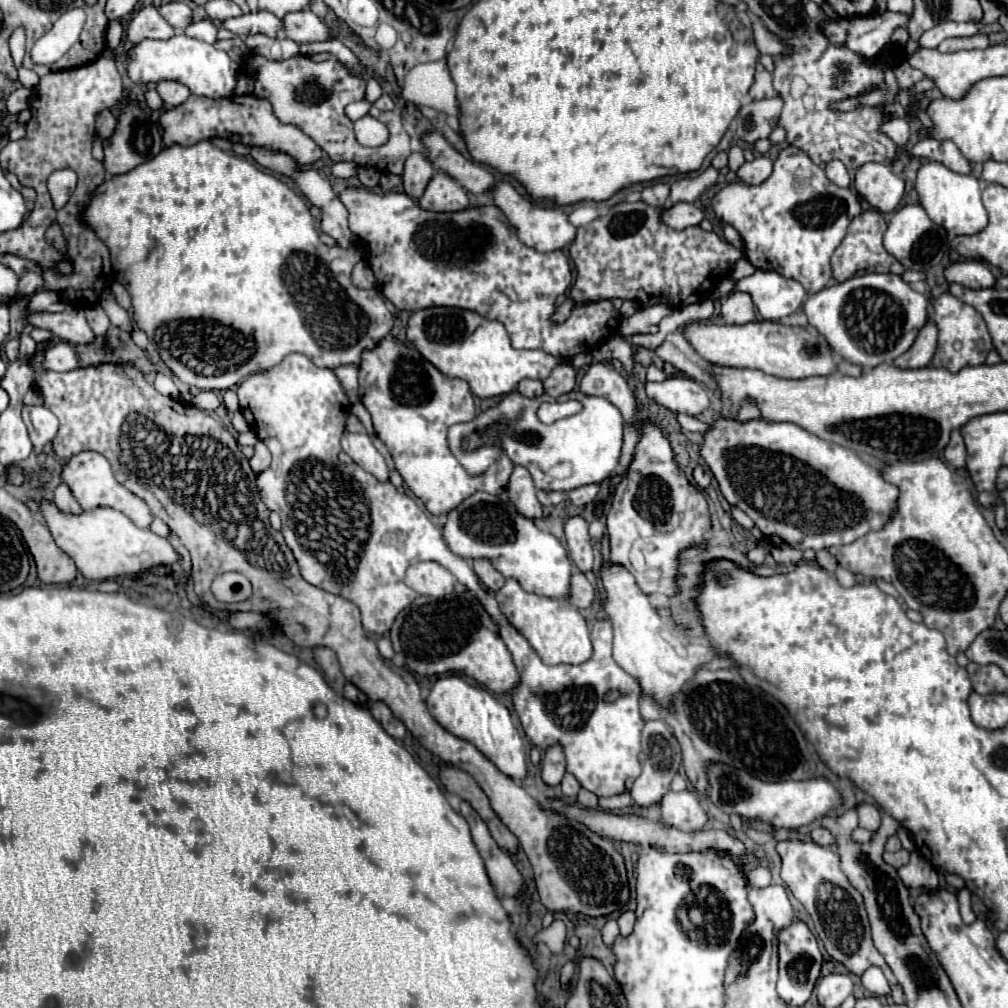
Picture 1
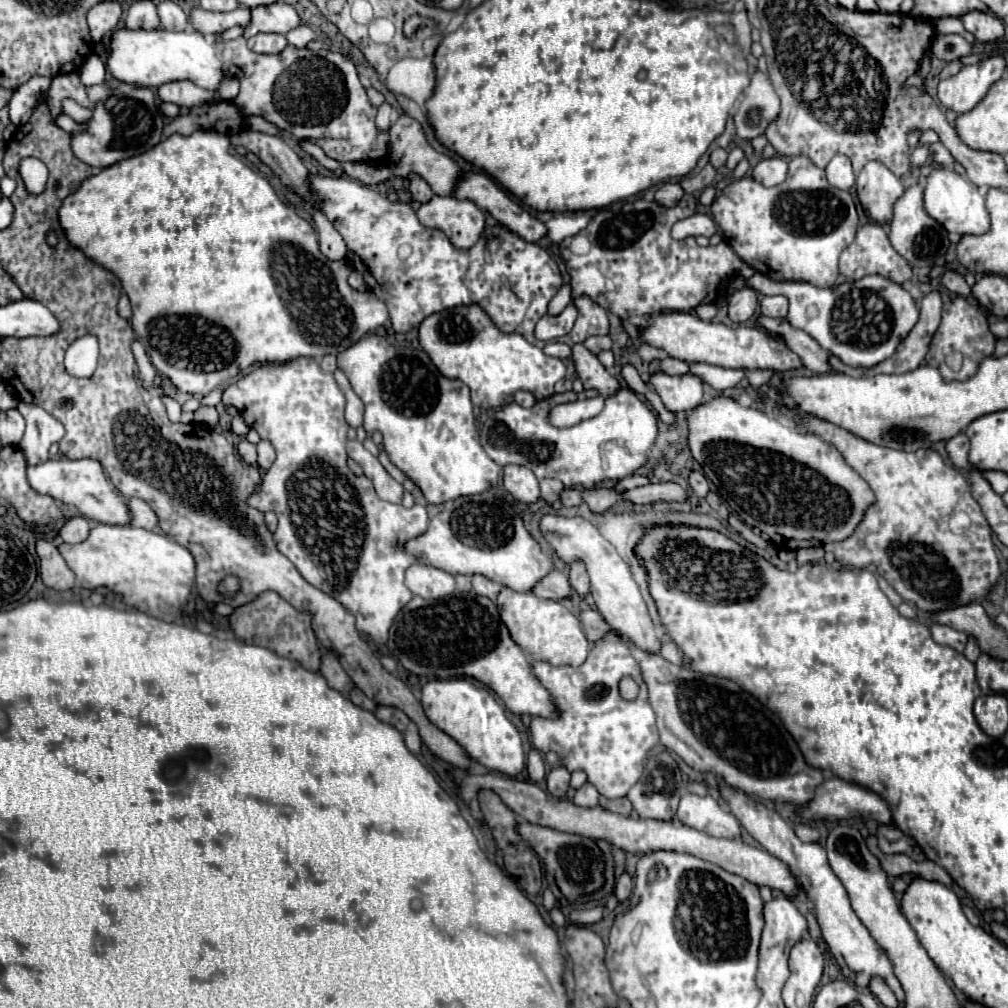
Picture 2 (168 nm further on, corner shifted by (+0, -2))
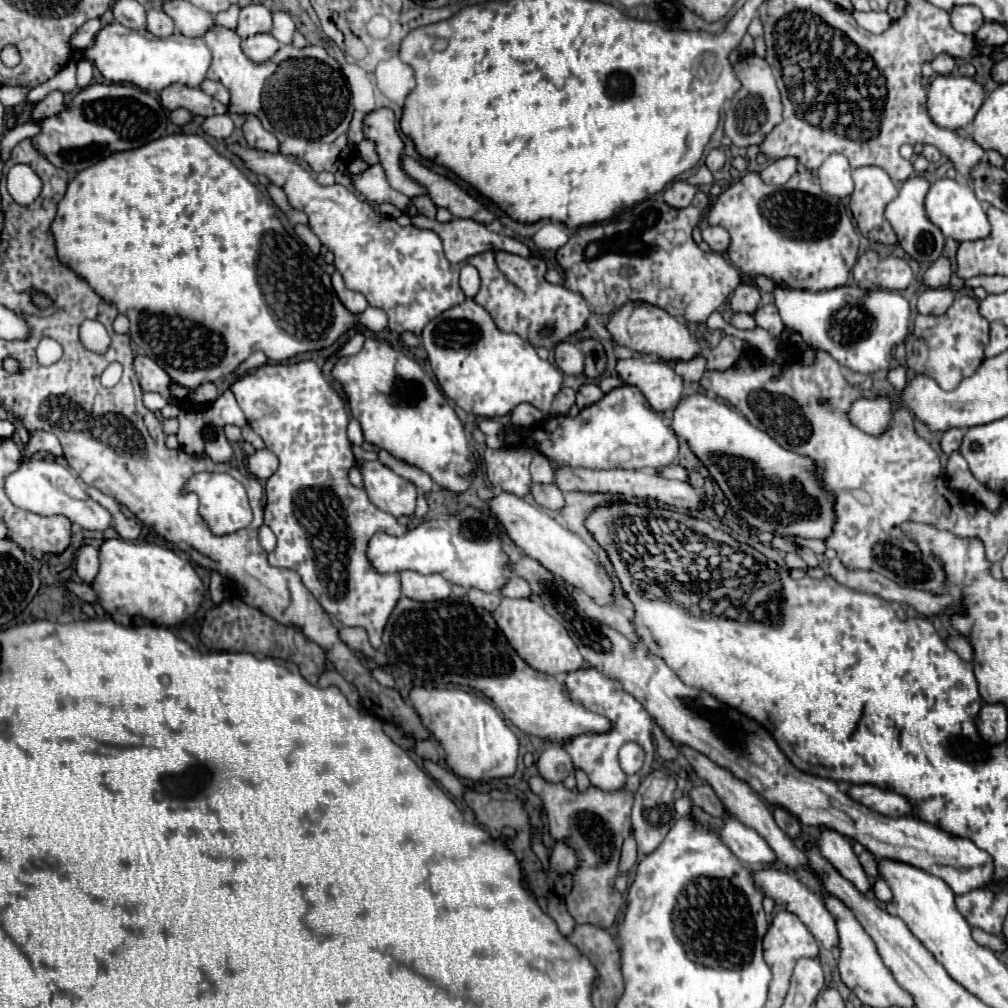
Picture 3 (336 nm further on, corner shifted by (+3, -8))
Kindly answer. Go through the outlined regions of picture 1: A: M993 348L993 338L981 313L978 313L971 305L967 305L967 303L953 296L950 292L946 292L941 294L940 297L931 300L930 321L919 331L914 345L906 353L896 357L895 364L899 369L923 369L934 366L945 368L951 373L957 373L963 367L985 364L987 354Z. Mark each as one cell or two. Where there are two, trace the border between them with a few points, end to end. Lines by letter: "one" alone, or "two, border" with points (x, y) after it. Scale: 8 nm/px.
A: two, border (930, 319), (937, 330), (937, 343), (931, 359), (932, 365)

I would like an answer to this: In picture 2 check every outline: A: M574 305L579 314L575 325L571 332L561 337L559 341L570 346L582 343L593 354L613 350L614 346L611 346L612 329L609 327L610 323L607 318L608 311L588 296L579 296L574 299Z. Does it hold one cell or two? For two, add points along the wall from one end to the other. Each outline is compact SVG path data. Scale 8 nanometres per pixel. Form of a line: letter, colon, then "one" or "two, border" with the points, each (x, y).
A: two, border (610, 335), (592, 335), (583, 343)

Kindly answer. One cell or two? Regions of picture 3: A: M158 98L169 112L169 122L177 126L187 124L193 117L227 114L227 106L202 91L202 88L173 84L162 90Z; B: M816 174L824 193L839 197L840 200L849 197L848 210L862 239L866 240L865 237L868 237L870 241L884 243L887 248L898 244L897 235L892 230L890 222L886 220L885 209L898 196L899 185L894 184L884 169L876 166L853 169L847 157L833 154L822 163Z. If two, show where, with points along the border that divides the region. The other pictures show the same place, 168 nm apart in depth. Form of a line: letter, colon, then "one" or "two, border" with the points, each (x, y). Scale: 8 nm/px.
A: two, border (169, 112), (173, 108), (182, 107), (193, 116)
B: two, border (853, 169), (851, 172), (853, 189), (849, 196)

